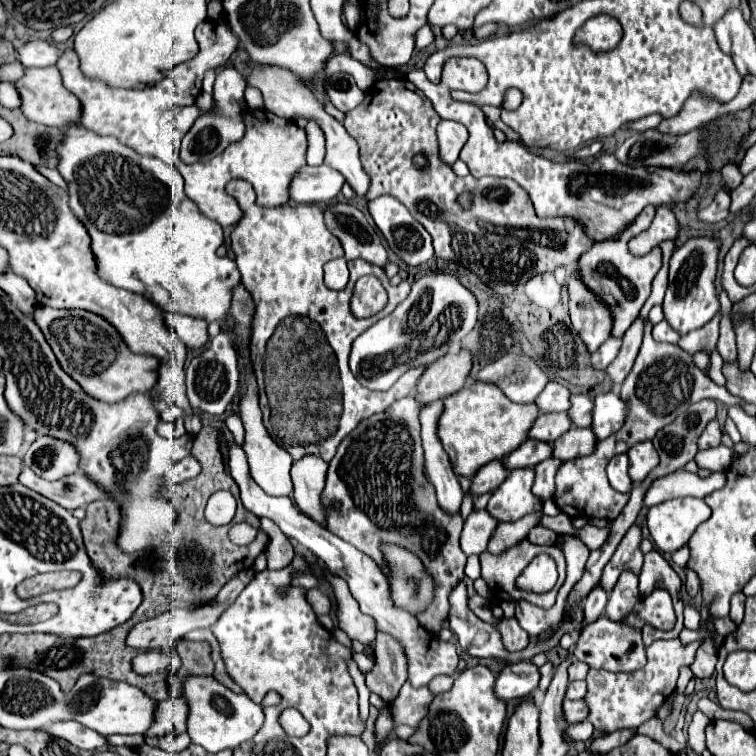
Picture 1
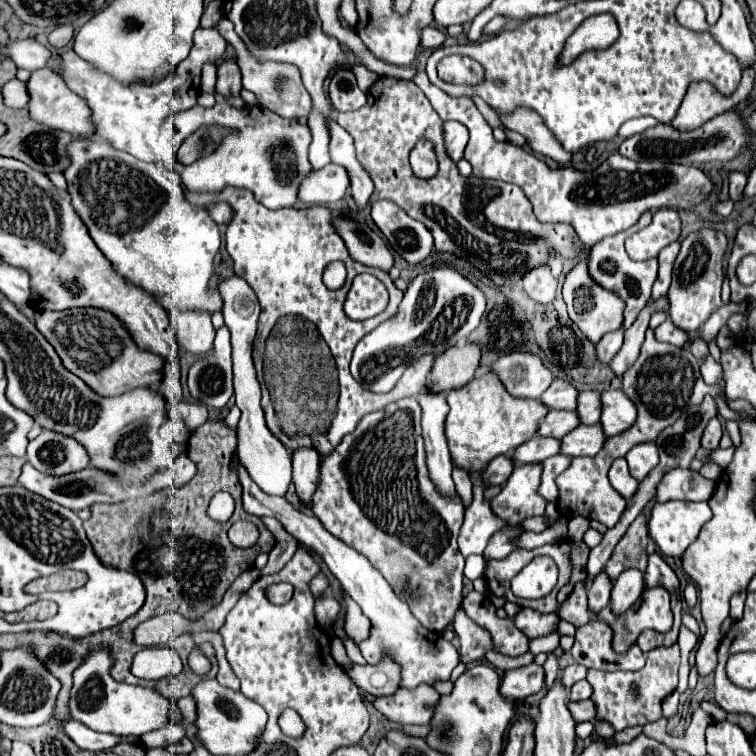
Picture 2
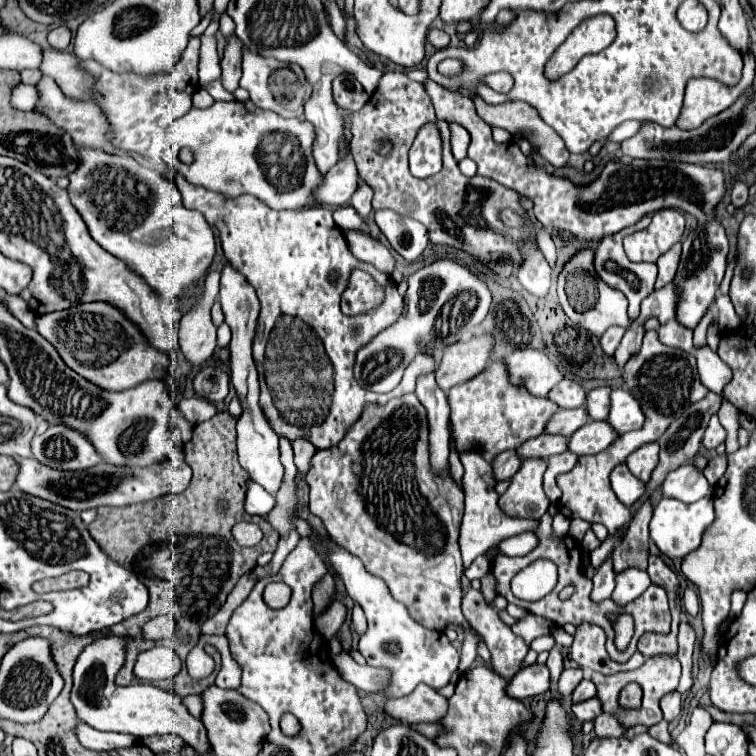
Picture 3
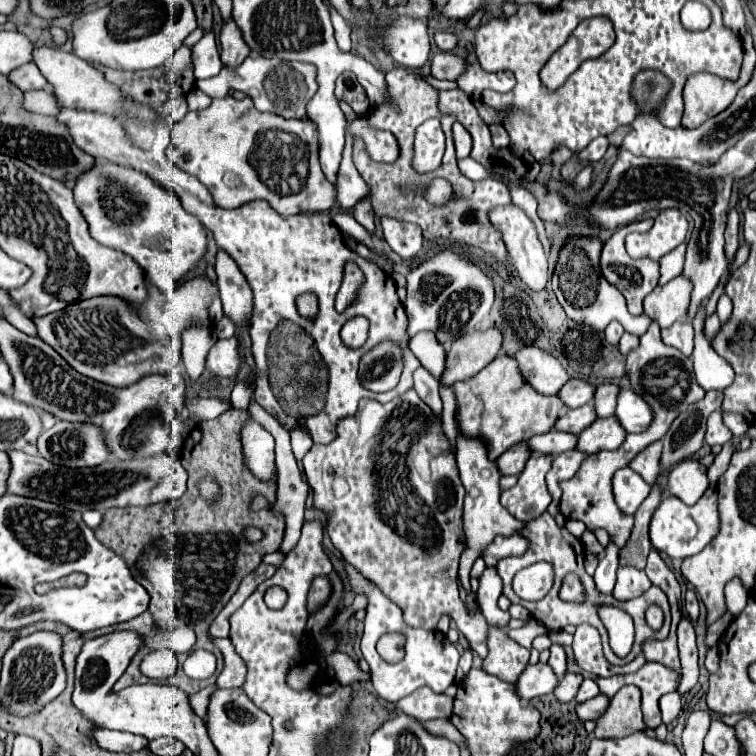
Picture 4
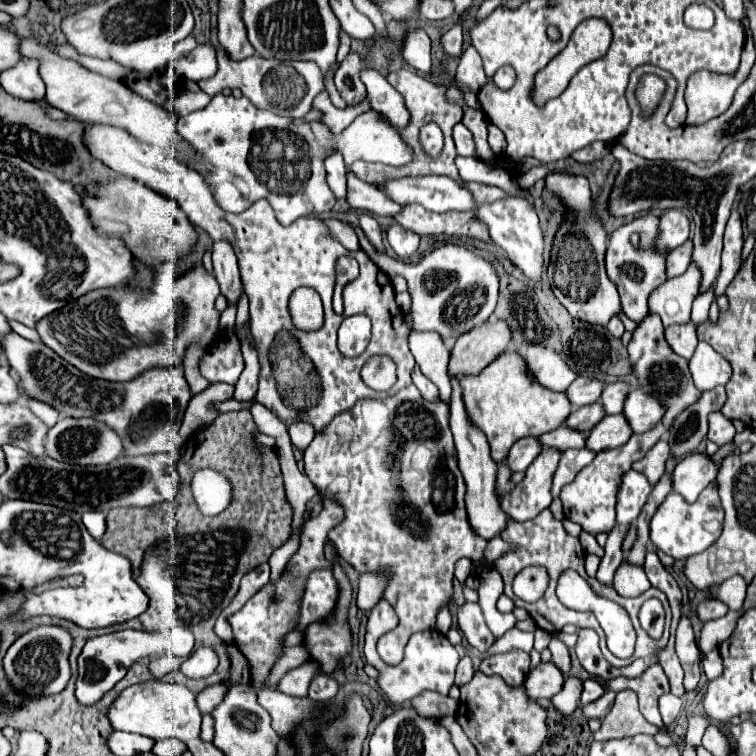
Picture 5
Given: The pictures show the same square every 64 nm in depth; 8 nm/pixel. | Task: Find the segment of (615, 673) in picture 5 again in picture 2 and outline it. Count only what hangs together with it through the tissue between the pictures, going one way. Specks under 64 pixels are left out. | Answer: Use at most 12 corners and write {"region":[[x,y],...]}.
{"region":[[588,622],[576,630],[572,656],[594,670],[640,670],[644,653],[634,644],[618,656],[612,629]]}

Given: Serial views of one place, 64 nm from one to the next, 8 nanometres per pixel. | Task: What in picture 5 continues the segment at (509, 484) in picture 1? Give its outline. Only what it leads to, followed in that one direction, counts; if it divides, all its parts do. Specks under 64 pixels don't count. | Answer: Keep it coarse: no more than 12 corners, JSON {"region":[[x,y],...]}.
{"region":[[544,448],[526,478],[502,500],[514,520],[552,502],[562,452]]}

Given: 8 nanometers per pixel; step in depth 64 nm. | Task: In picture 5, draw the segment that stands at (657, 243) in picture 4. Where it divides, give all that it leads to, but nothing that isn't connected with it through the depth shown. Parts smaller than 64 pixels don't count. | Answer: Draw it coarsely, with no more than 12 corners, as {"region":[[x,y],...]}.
{"region":[[682,210],[660,218],[660,250],[674,250],[690,236]]}

